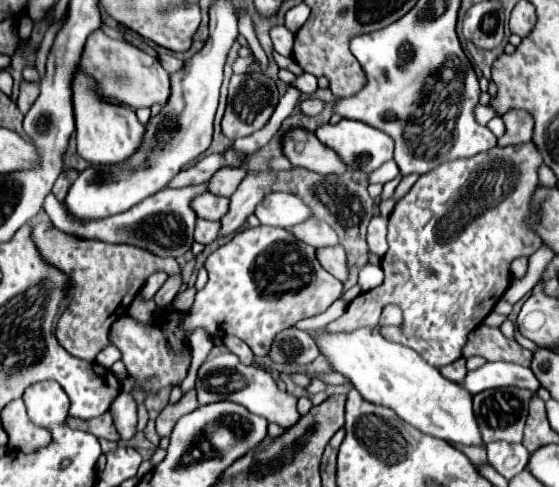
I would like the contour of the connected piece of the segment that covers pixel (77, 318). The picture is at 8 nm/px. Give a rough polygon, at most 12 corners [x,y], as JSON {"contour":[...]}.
{"contour":[[33,228],[69,284],[57,340],[87,362],[153,272],[181,272],[131,244]]}

